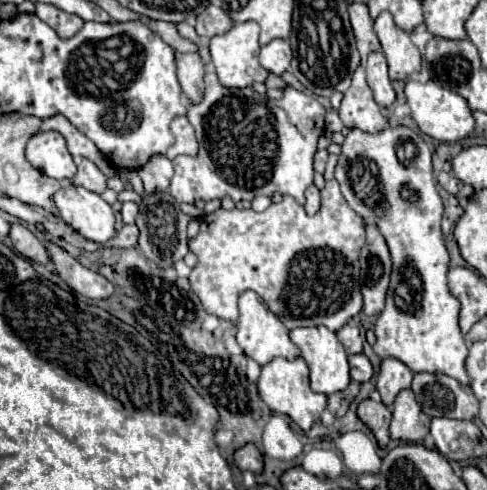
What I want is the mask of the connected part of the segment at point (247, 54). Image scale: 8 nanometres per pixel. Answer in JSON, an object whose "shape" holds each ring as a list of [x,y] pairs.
{"shape":[[[255,22],[233,24],[229,32],[213,36],[209,42],[209,50],[211,50],[211,60],[215,64],[219,82],[225,88],[245,88],[245,86],[251,86],[253,82],[265,82],[269,74],[259,64],[259,26]]]}

